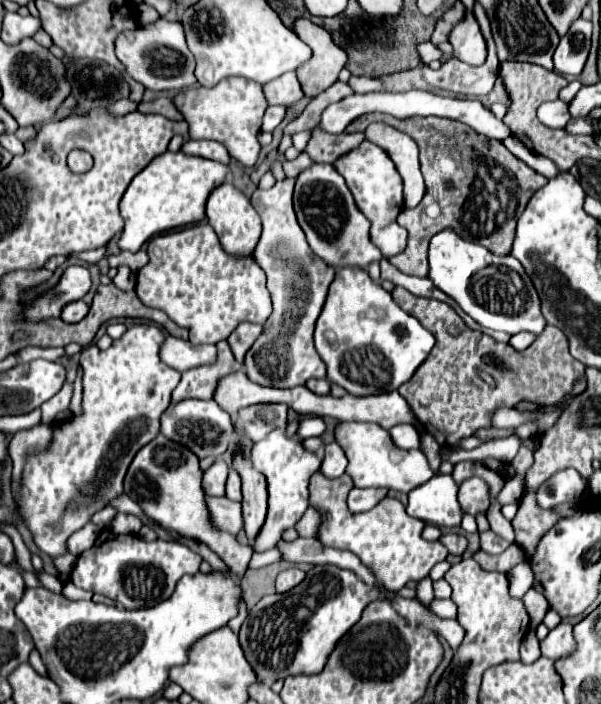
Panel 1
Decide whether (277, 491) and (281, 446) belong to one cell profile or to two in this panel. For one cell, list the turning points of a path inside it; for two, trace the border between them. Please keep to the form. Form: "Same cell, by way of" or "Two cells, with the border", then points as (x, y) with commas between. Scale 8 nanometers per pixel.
Same cell, by way of (277, 469)

